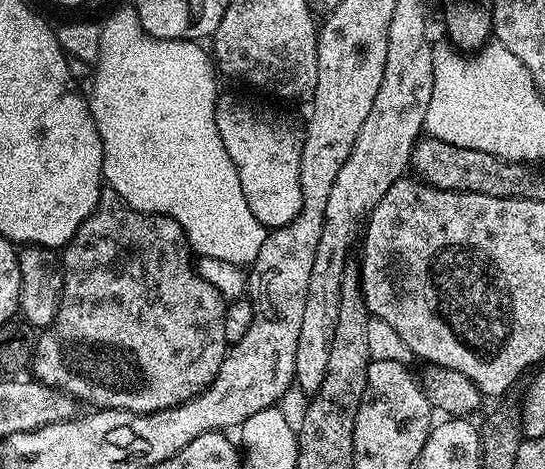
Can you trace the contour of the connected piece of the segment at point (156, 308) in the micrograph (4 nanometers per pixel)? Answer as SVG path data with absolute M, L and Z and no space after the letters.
M117 197L103 198L86 220L76 229L69 243L60 251L60 270L62 272L62 300L58 306L56 317L46 327L37 332L32 360L32 375L38 382L71 395L79 404L90 409L120 409L132 413L152 413L163 411L169 407L188 401L193 395L199 395L216 377L220 365L224 361L228 344L224 337L224 313L226 303L221 293L208 281L198 276L192 266L192 255L188 250L186 234L172 217L167 215L149 215L143 211L132 209Z

